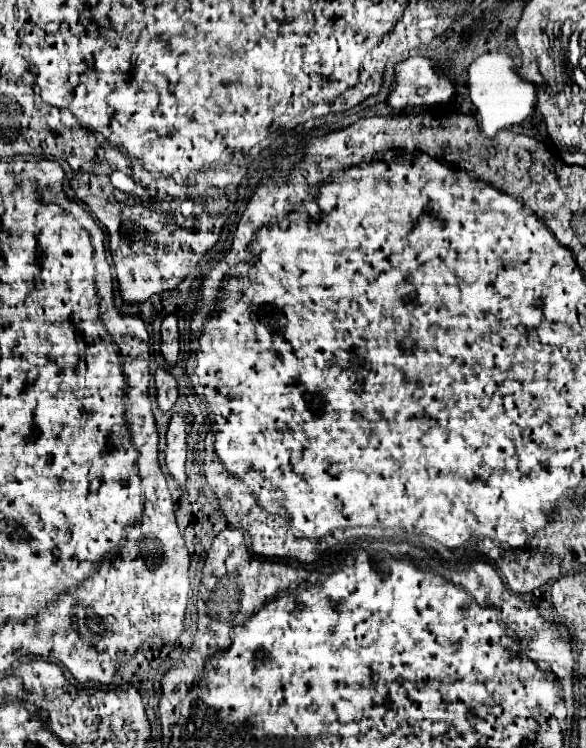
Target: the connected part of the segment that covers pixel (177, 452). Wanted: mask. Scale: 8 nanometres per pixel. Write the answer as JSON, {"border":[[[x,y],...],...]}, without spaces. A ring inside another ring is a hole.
{"border":[[[182,413],[174,415],[170,425],[168,425],[168,445],[166,445],[166,467],[168,473],[174,477],[174,481],[184,487],[186,483],[186,473],[184,473],[184,463],[186,463],[186,433],[188,433],[188,421]]]}

